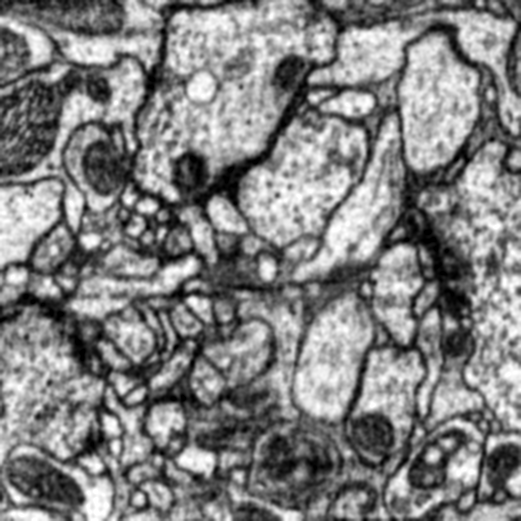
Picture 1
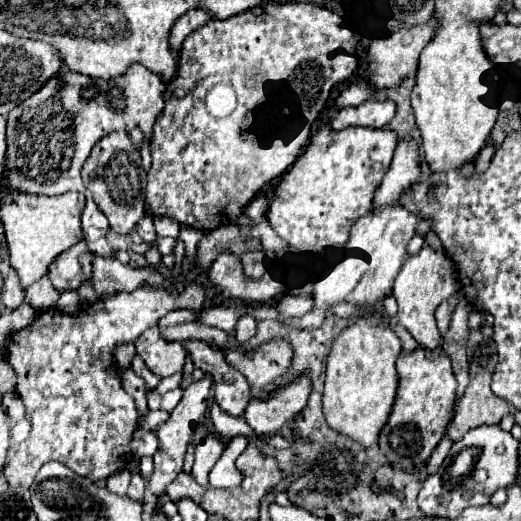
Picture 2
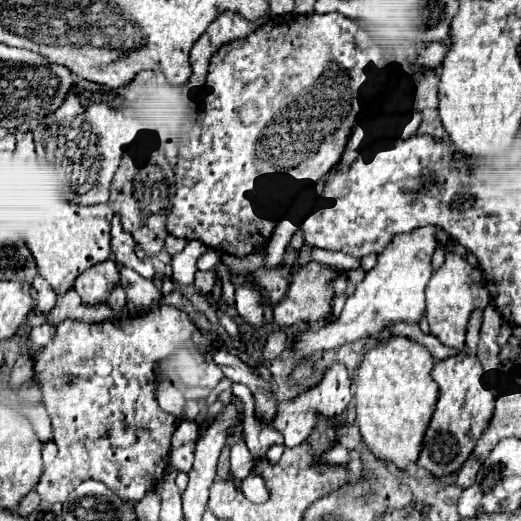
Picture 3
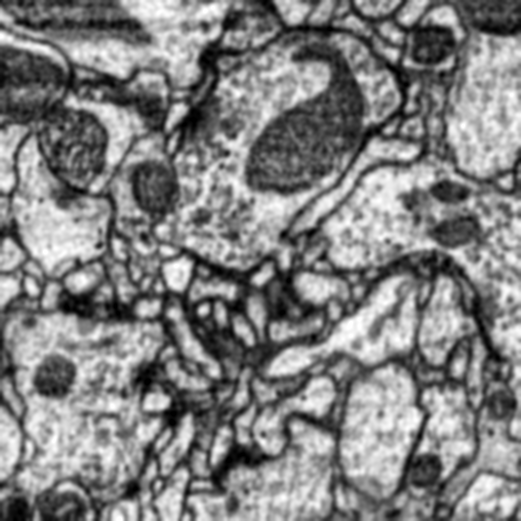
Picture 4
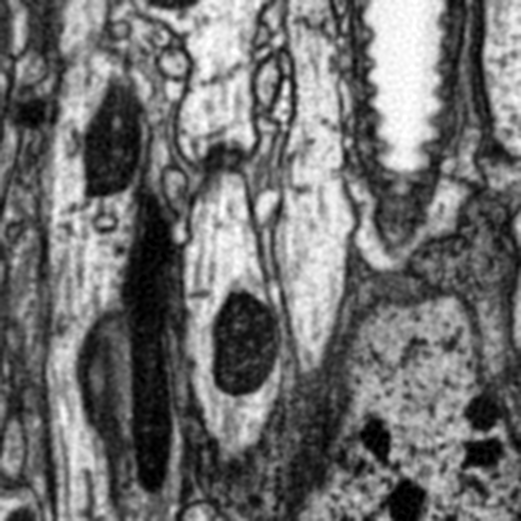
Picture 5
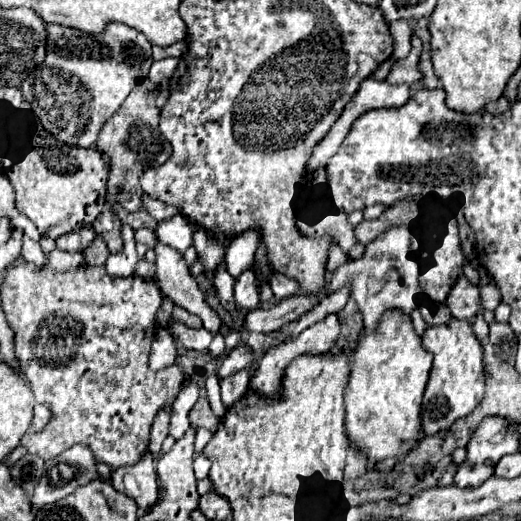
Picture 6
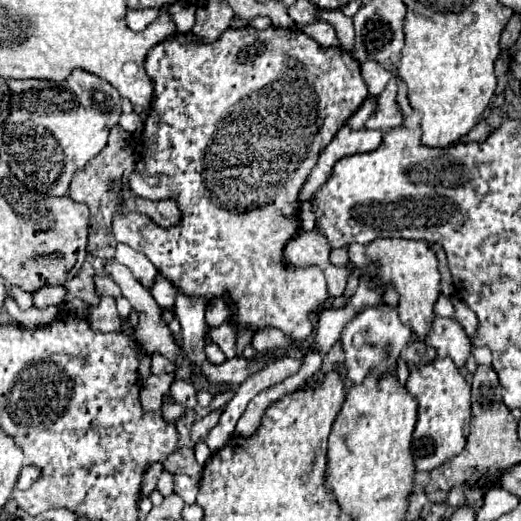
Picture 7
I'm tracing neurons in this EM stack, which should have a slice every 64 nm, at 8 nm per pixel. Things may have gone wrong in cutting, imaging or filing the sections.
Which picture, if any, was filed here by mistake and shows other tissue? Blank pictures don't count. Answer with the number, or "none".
5

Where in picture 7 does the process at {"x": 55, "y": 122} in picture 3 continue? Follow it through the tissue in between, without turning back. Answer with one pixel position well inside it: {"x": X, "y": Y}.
{"x": 55, "y": 129}

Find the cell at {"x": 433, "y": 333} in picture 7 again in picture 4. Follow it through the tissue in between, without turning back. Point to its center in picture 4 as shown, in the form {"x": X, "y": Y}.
{"x": 459, "y": 362}

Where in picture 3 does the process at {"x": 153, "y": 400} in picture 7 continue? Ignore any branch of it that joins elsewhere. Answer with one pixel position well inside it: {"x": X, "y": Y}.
{"x": 170, "y": 399}

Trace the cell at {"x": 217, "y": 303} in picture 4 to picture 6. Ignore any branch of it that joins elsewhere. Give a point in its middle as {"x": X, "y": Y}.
{"x": 223, "y": 281}

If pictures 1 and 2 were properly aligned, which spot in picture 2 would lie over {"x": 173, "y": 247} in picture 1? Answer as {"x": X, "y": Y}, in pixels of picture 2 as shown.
{"x": 197, "y": 262}

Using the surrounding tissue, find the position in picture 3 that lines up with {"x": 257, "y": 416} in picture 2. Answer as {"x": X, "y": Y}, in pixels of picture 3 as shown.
{"x": 290, "y": 429}

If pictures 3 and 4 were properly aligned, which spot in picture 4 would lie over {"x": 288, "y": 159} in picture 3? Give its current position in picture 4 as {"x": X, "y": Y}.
{"x": 291, "y": 173}

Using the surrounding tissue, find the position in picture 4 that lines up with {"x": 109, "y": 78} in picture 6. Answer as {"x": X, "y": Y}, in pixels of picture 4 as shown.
{"x": 122, "y": 118}

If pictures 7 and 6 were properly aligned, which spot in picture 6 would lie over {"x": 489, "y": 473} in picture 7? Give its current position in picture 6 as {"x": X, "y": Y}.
{"x": 502, "y": 435}

